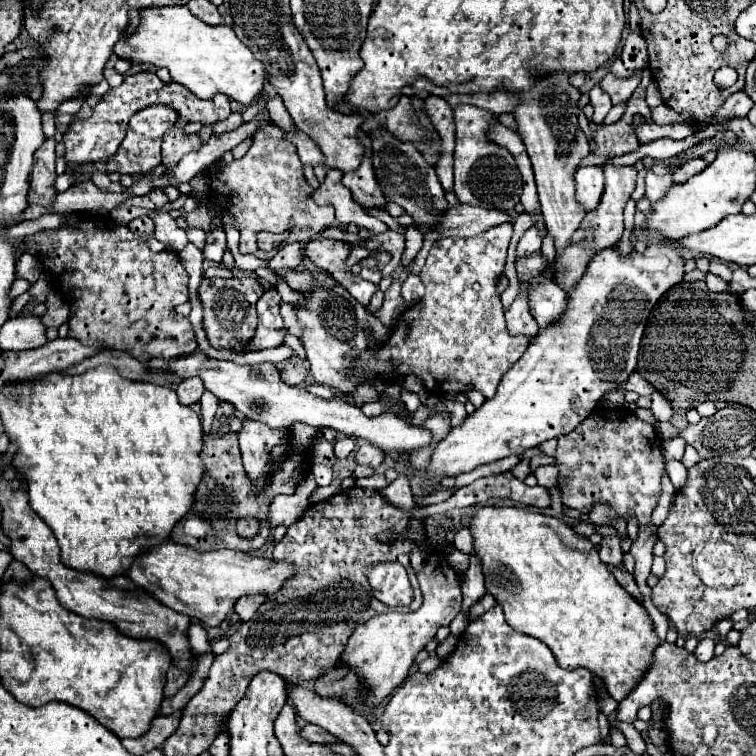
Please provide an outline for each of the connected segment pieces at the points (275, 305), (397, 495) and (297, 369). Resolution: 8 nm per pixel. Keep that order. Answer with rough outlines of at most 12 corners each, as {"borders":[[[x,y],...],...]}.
{"borders":[[[276,288],[262,294],[256,336],[248,350],[284,344],[282,298]],[[400,474],[380,494],[390,504],[416,506],[406,474]],[[300,358],[280,364],[282,382],[298,386],[306,378],[306,368]]]}

